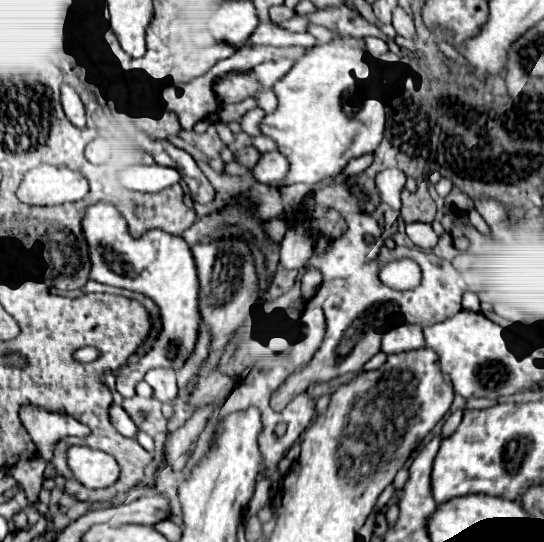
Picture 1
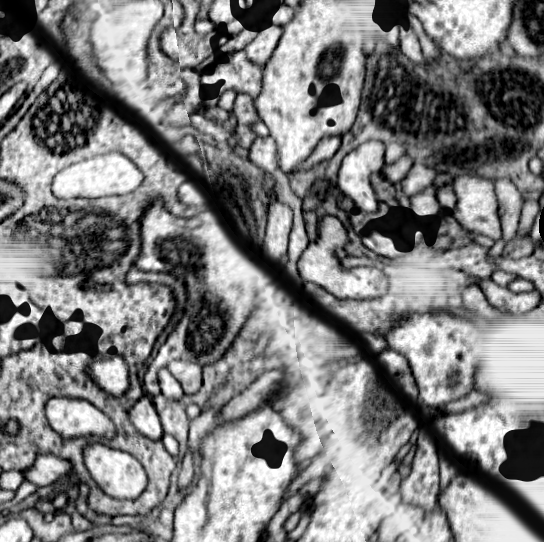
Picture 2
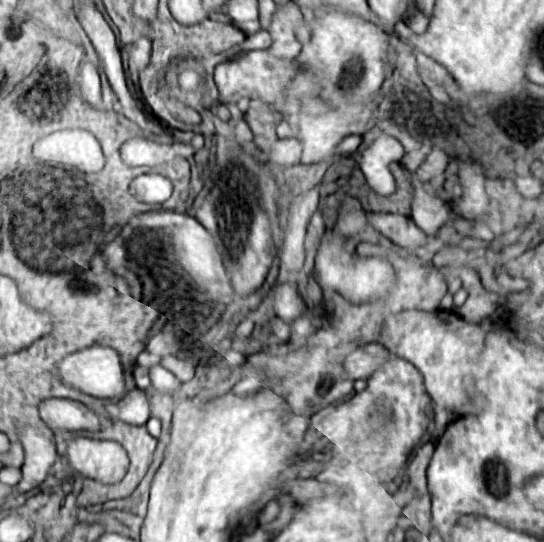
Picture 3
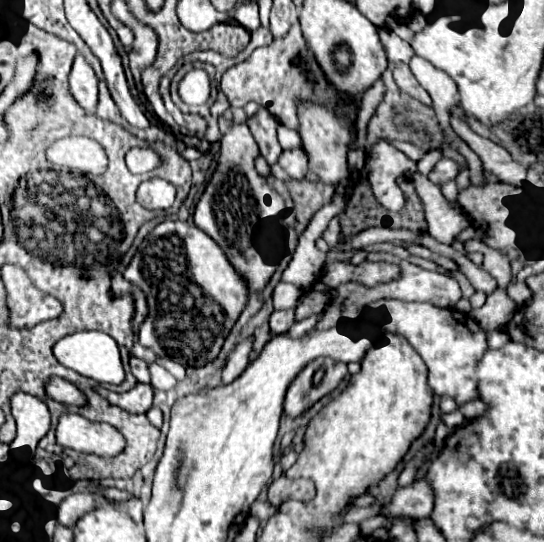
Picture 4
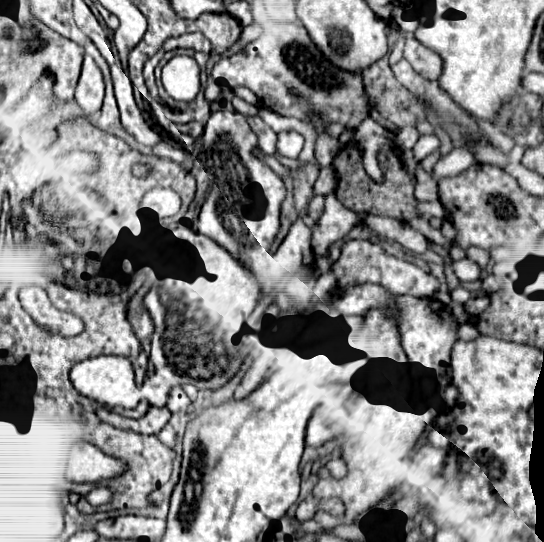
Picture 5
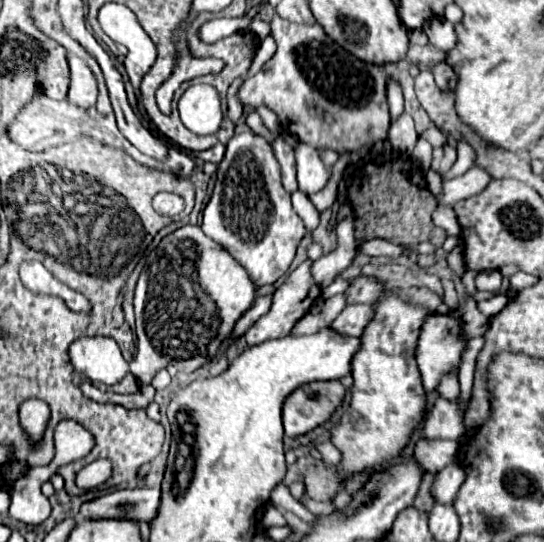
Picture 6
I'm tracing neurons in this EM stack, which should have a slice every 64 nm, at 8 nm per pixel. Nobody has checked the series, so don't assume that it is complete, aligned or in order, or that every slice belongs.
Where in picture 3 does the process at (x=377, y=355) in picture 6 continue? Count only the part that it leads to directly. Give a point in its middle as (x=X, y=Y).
(x=359, y=443)

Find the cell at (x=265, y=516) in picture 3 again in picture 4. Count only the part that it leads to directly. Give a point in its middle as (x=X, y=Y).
(x=263, y=511)

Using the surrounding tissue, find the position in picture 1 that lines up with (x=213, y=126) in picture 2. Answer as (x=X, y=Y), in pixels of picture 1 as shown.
(x=219, y=142)

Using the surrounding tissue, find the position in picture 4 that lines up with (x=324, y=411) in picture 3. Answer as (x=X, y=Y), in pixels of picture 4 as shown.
(x=318, y=405)

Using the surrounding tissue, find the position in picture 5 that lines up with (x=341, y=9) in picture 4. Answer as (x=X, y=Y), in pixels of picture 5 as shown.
(x=342, y=1)

